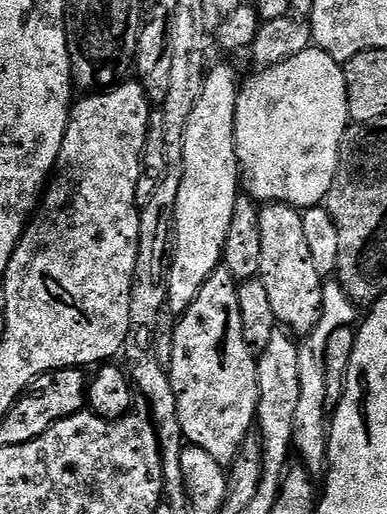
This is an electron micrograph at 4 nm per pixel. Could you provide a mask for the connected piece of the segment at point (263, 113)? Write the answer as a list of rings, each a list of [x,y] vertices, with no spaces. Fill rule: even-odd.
[[[312,48],[260,71],[256,78],[248,82],[246,79],[240,85],[237,100],[235,147],[242,189],[259,204],[282,202],[296,208],[318,206],[326,199],[329,188],[333,188],[343,133],[349,125],[343,66],[333,60],[329,52]]]

